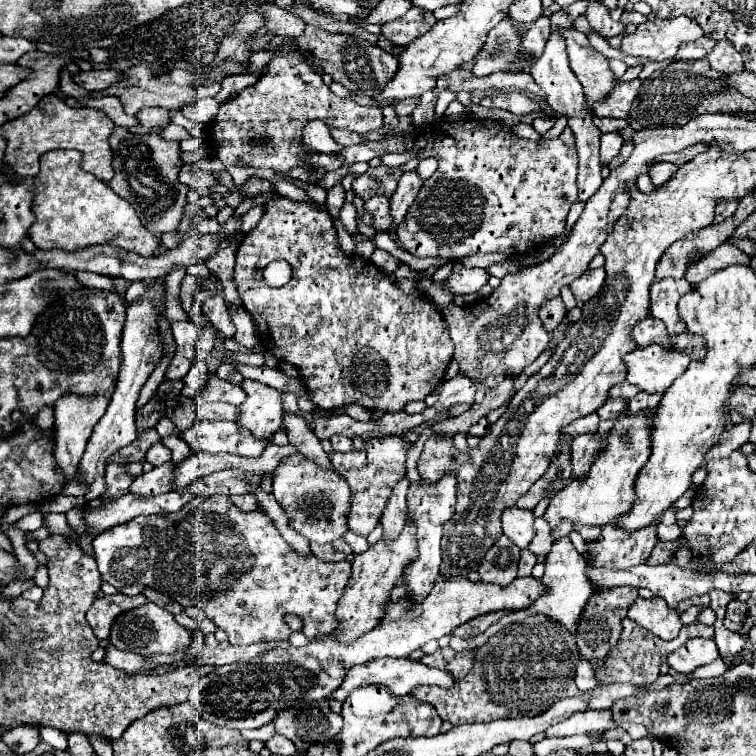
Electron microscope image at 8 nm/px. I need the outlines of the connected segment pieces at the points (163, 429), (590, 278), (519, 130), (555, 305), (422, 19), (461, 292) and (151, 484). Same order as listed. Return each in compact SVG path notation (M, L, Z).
M163 416L159 422L157 422L157 432L159 432L159 436L161 438L167 438L167 436L175 436L175 424L167 418L167 416Z
M597 268L597 270L587 270L583 276L573 280L569 288L579 302L587 302L595 294L599 294L599 290L603 288L603 282L605 282L605 268Z
M519 123L513 128L513 133L519 138L531 139L531 140L542 140L542 135L536 132L536 130L528 124Z
M551 298L543 304L543 308L539 310L539 318L543 322L543 328L547 332L551 332L551 328L557 328L559 326L559 320L563 320L565 316L565 306L561 302L561 298Z
M409 8L401 18L387 22L381 26L383 34L387 38L399 38L399 44L407 46L411 44L415 38L419 38L421 34L429 32L429 28L437 22L437 18L433 16L433 12L423 10L423 8Z
M461 264L453 266L453 274L445 280L445 288L447 292L451 292L451 296L467 296L477 292L483 284L487 284L489 274L485 272L485 268L465 268Z
M167 462L167 464L153 468L151 472L143 472L139 478L133 480L131 494L135 494L135 496L157 496L157 494L169 492L173 468L175 466L171 462Z

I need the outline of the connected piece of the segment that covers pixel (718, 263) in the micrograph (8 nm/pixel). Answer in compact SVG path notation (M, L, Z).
M723 242L719 248L715 248L713 252L705 254L695 264L691 264L689 270L687 270L687 274L685 274L685 278L689 282L703 280L709 274L719 272L719 270L723 270L723 268L727 268L731 264L745 264L745 266L749 266L751 264L751 258L745 252L741 252L737 246L731 246L731 244Z

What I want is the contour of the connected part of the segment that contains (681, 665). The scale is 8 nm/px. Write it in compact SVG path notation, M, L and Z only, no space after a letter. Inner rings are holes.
M691 638L667 656L667 664L677 672L693 672L695 668L711 664L717 658L719 652L711 638Z

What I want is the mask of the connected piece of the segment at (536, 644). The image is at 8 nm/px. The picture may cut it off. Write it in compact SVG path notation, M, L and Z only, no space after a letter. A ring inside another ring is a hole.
M529 616L521 622L513 622L513 624L507 624L503 626L497 634L493 634L479 650L477 650L477 656L475 656L475 666L471 668L471 672L459 680L459 684L455 684L455 688L451 688L451 692L443 690L443 688L415 688L415 698L417 700L423 700L427 704L433 704L437 710L439 716L443 718L443 721L449 721L455 726L459 724L465 724L465 722L493 722L493 720L501 720L501 718L517 718L517 716L537 716L539 712L545 712L555 700L561 700L561 698L571 698L571 696L577 696L579 690L575 686L575 668L579 664L579 650L577 650L577 644L575 644L575 636L571 632L567 632L561 624L555 624L553 620L547 620L547 616Z

